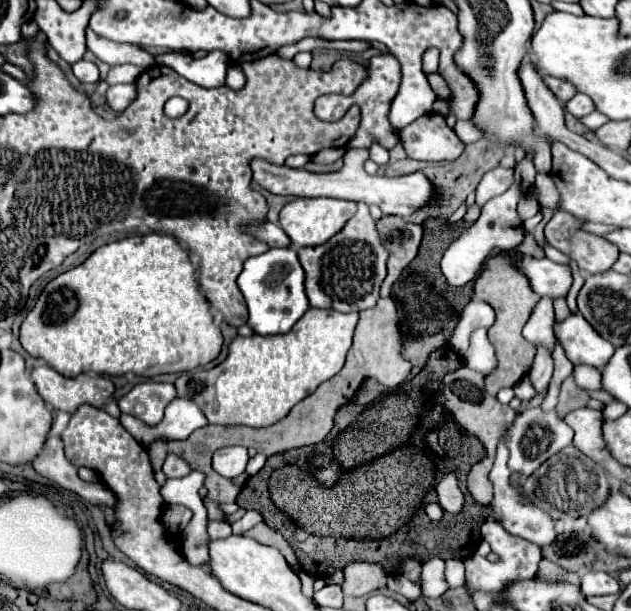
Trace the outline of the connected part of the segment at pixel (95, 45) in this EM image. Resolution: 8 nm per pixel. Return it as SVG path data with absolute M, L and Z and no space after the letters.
M87 28L87 48L107 64L137 64L141 68L149 68L155 64L155 58L135 44L119 44L113 40L105 40Z

